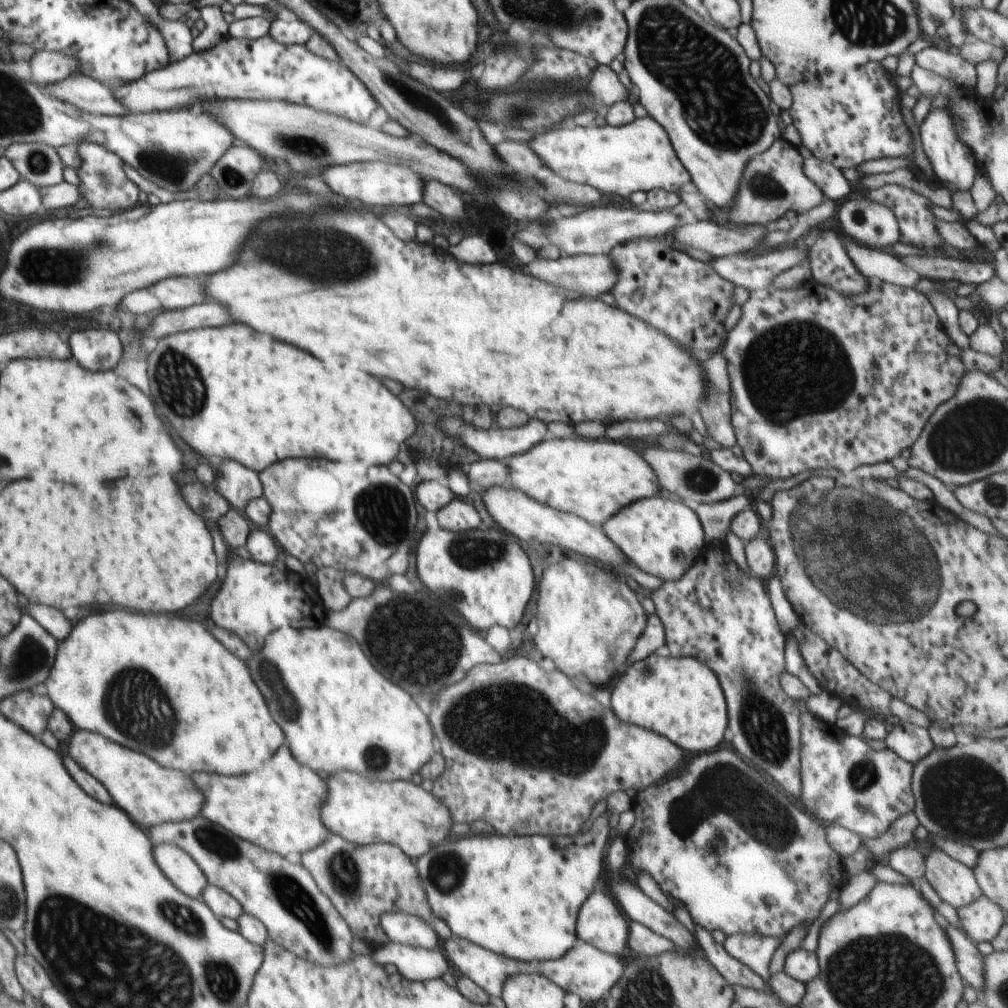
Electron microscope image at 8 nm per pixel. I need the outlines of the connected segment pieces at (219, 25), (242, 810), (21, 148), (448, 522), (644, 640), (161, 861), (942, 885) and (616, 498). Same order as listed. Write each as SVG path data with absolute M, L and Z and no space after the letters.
M204 7L200 11L205 28L201 31L200 36L193 40L193 52L209 50L229 34L229 25L220 7Z
M282 746L260 770L252 774L216 776L216 774L194 773L191 777L205 796L201 810L201 815L205 819L233 832L242 840L279 854L291 862L299 862L300 856L320 846L331 833L321 821L321 806L328 796L326 780L320 778L311 768L302 766L286 746Z
M12 143L5 157L14 165L22 181L40 187L64 181L64 163L54 147L44 143Z
M455 497L436 512L439 526L450 532L459 533L484 527L480 516L472 504Z
M656 613L647 615L647 623L637 640L631 653L628 655L626 665L637 663L653 655L660 646L665 645L665 630Z
M164 843L153 846L153 857L169 881L189 897L202 898L209 882L196 861L176 845Z
M935 848L925 858L925 877L937 895L955 909L966 906L983 895L974 871Z
M606 437L547 438L528 452L512 457L508 465L508 484L538 502L575 514L594 526L602 526L633 502L658 495L662 487L657 474L644 457L624 445Z

